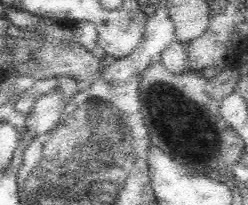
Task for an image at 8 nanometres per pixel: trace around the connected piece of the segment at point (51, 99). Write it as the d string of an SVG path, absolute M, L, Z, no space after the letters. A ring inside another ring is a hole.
M58 90L40 97L27 115L24 133L34 138L51 132L61 119L61 111L67 102Z

